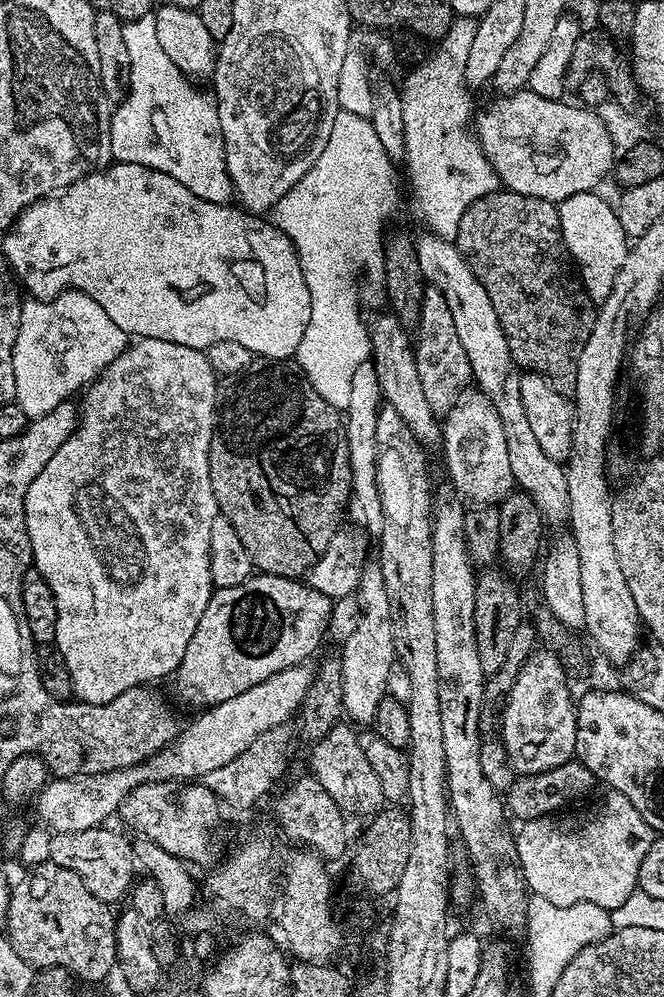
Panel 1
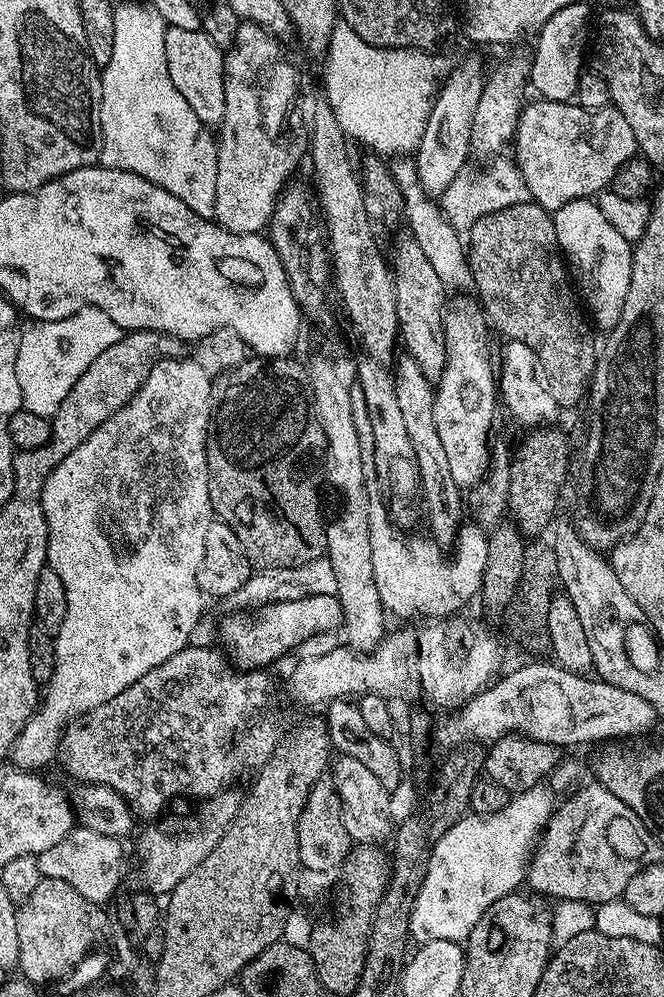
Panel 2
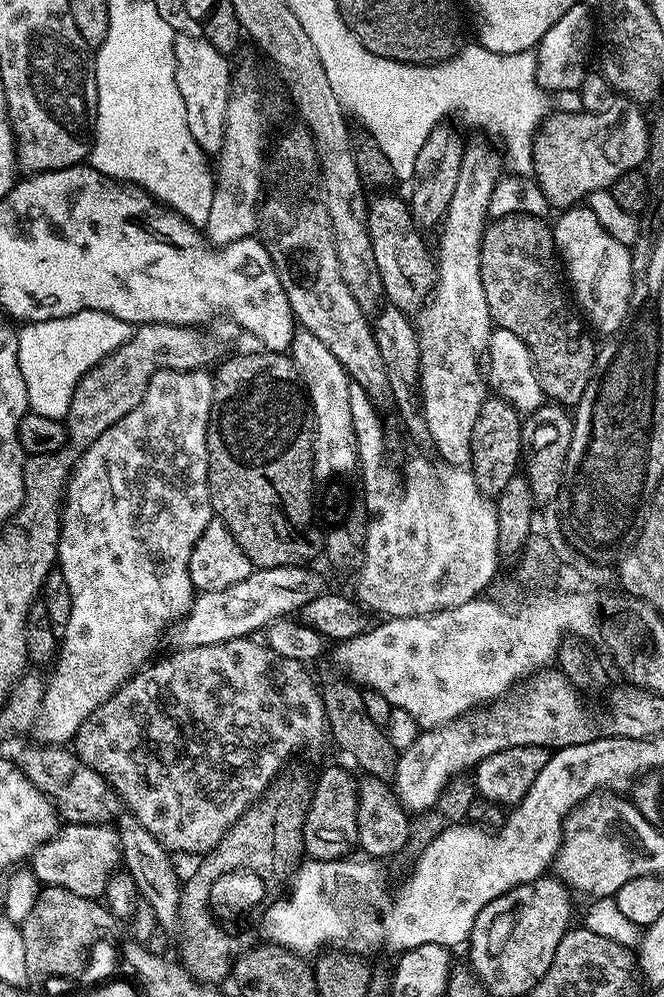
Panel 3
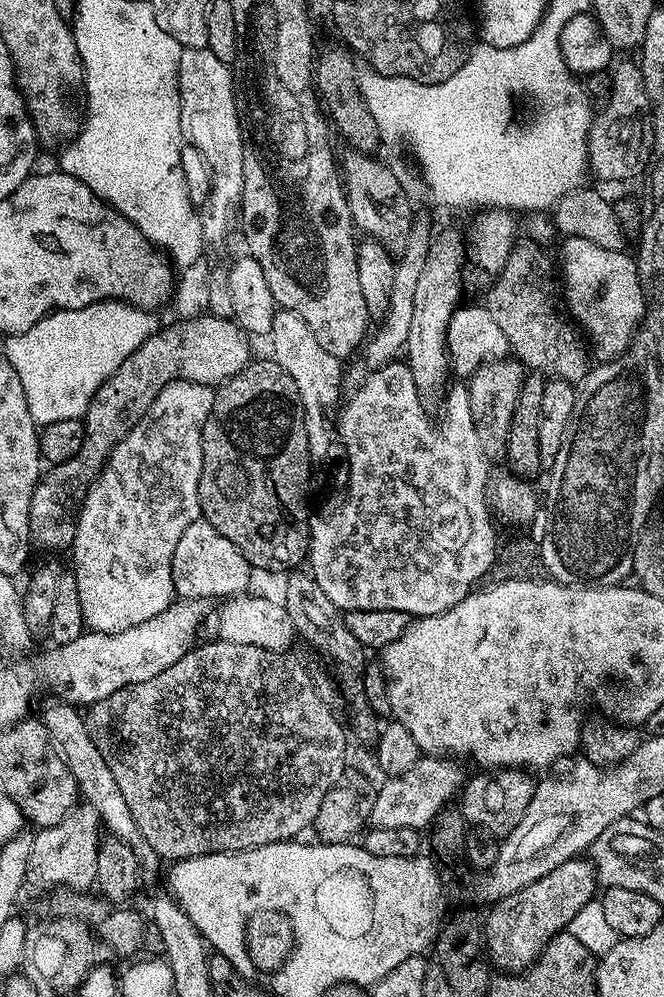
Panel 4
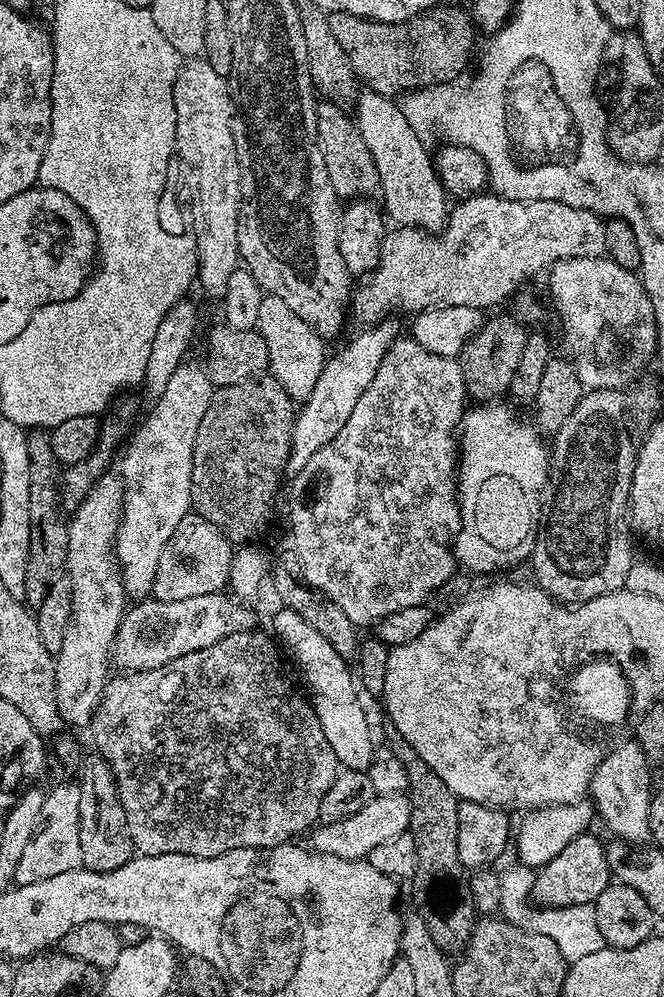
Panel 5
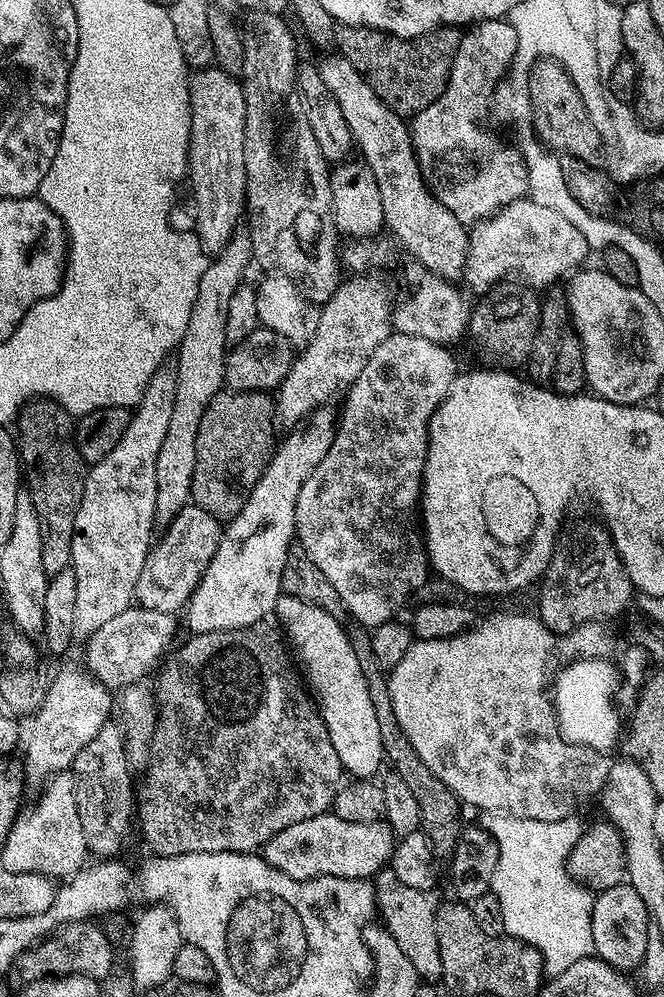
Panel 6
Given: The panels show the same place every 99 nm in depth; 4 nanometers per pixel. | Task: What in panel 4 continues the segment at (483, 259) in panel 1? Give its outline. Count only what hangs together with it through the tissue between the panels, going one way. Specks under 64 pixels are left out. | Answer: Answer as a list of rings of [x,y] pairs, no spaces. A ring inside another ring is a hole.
[[[518,244],[509,251],[488,292],[486,307],[490,318],[498,322],[502,334],[506,334],[509,349],[525,369],[554,380],[583,381],[590,371],[589,349],[577,325],[562,307],[557,281],[556,284],[552,281],[552,264],[547,254],[539,252],[534,245]]]

